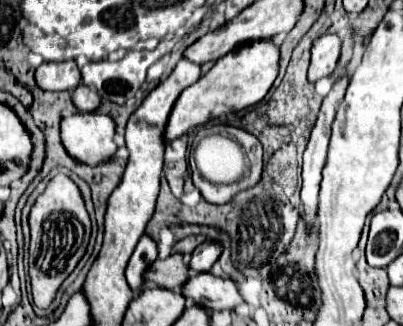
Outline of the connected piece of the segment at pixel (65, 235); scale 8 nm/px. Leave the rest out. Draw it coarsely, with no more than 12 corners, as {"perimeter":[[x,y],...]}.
{"perimeter":[[57,174],[29,214],[33,302],[49,308],[83,258],[91,220]]}

